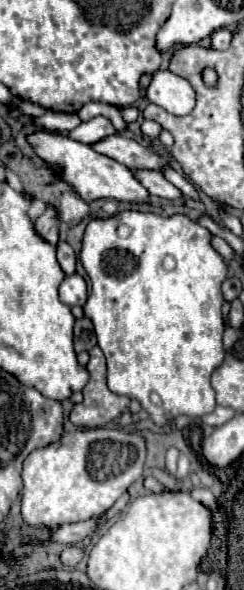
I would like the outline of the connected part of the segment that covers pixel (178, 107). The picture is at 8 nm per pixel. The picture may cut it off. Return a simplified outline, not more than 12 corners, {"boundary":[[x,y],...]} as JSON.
{"boundary":[[155,71],[147,99],[173,115],[189,115],[195,91],[171,71]]}

